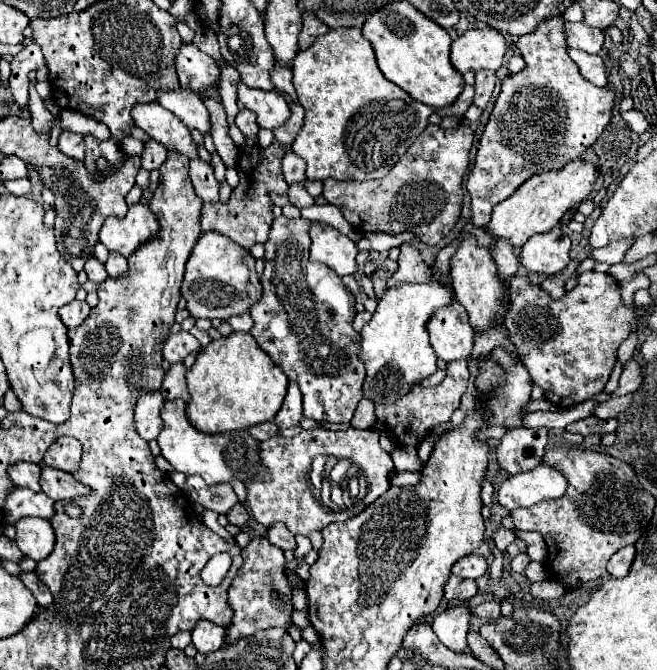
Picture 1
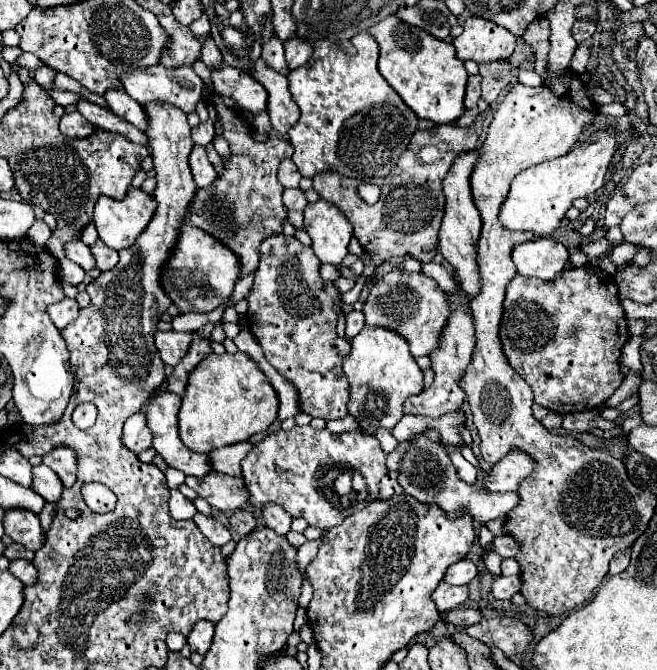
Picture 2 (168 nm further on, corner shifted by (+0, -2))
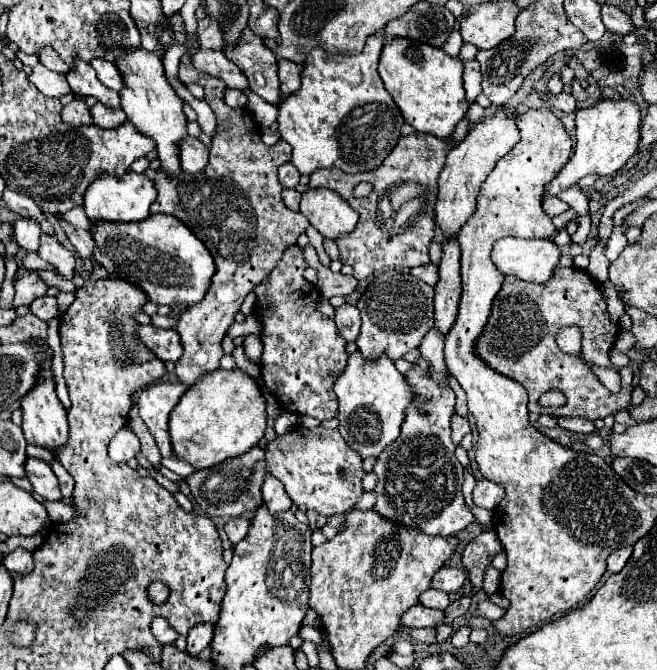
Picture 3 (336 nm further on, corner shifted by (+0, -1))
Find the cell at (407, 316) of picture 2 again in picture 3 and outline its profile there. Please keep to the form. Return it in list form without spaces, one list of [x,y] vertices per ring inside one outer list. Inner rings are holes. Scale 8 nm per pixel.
[[[387,270],[377,274],[357,302],[363,320],[357,346],[365,358],[373,360],[387,352],[389,358],[399,360],[409,350],[419,348],[425,334],[433,328],[433,294],[433,286],[405,270]]]

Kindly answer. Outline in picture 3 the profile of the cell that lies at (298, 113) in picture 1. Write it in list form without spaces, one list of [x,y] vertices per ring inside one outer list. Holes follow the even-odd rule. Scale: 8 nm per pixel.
[[[245,28],[237,48],[231,50],[229,46],[225,46],[223,50],[229,60],[233,60],[243,70],[255,94],[259,94],[265,102],[273,106],[281,104],[281,90],[277,82],[277,58],[263,44],[263,40],[251,32],[251,28]]]

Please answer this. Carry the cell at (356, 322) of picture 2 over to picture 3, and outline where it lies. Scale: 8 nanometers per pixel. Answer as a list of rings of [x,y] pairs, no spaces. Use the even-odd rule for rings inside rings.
[[[351,304],[339,306],[339,308],[335,310],[335,324],[337,324],[339,334],[341,334],[347,342],[357,340],[359,326],[361,326],[361,318],[359,318],[357,306],[351,306]]]

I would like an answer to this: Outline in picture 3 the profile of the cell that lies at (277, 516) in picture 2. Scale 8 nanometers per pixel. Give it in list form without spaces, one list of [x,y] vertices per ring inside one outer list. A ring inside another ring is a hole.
[[[271,474],[265,476],[263,480],[263,504],[267,506],[269,514],[279,514],[279,512],[287,512],[291,508],[291,498],[285,494],[283,486],[279,480],[275,480]]]

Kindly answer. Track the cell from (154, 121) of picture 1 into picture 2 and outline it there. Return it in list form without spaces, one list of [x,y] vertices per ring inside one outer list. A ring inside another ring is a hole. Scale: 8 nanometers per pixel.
[[[111,89],[111,91],[105,91],[105,101],[107,105],[111,107],[113,113],[121,115],[123,119],[127,119],[129,123],[133,123],[137,129],[145,129],[145,109],[143,105],[139,105],[135,99],[131,99],[129,95],[125,95],[125,91],[121,89]]]

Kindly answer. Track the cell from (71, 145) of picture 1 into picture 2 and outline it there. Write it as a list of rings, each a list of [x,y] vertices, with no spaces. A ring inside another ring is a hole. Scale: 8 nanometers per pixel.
[[[73,111],[73,113],[65,113],[61,117],[61,133],[63,135],[69,135],[69,137],[75,137],[75,139],[85,139],[93,133],[93,125],[79,113],[79,111]]]

